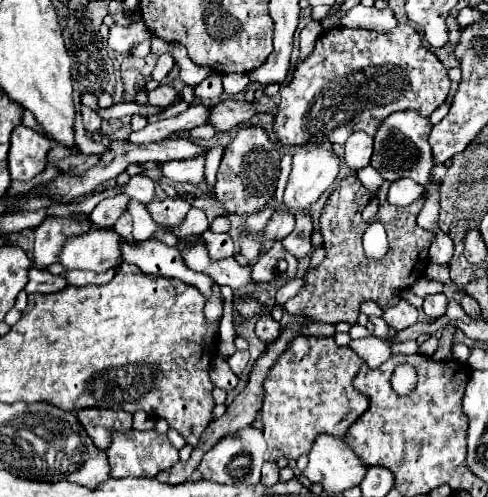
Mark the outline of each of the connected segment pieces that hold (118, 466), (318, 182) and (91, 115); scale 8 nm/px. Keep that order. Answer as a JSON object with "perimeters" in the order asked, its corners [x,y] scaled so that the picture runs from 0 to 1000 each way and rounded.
{"perimeters":[[[[270,865],[258,873],[234,873],[230,897],[217,905],[230,962],[258,962],[258,958],[299,958],[316,962],[328,946],[352,942],[365,930],[365,905],[348,893],[340,873],[324,873],[320,865]]],[[[619,298],[598,318],[582,414],[598,427],[635,419],[693,354],[693,314],[668,298]]],[[[166,211],[166,235],[172,258],[180,262],[180,266],[189,266],[189,270],[197,270],[201,262],[205,262],[205,237],[201,237],[201,229],[193,225],[193,221]]]]}

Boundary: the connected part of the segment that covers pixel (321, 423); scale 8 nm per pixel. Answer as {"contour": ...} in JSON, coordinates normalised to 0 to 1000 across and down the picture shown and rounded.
{"contour":[[[607,676],[590,692],[541,761],[533,841],[553,926],[574,918],[607,926],[615,913],[631,913],[648,873],[660,869],[705,877],[713,857],[754,821],[754,801],[721,777],[721,761],[742,732],[717,700],[689,696],[684,680]]]}

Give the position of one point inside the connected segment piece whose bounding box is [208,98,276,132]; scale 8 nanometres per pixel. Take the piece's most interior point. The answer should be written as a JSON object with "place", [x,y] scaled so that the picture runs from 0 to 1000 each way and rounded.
{"place":[465,229]}

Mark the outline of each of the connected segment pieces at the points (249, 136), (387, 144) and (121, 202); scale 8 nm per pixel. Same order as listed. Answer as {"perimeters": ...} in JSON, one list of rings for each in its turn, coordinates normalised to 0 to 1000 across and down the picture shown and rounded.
{"perimeters":[[[[529,254],[492,258],[484,278],[463,294],[455,310],[455,326],[439,370],[443,402],[459,414],[467,431],[508,435],[533,427],[561,398],[570,334],[574,334],[574,306],[566,302],[561,286],[549,278],[545,266]]],[[[828,221],[828,225],[811,225],[799,229],[799,237],[791,237],[775,262],[775,270],[766,274],[766,310],[762,310],[762,326],[758,334],[766,334],[787,362],[820,362],[820,358],[844,358],[848,366],[865,370],[873,378],[873,419],[865,419],[861,435],[857,435],[857,455],[885,463],[893,475],[885,483],[885,495],[877,503],[877,519],[889,531],[914,531],[926,519],[926,483],[898,459],[898,370],[881,366],[881,338],[885,330],[885,298],[877,294],[877,270],[881,270],[885,254],[877,245],[877,237],[861,237],[861,229],[852,229],[848,221]]],[[[262,390],[221,394],[221,398],[213,398],[189,423],[184,439],[189,439],[189,447],[197,447],[197,455],[234,455],[234,447],[242,443],[242,435],[262,423],[262,406],[266,406]]]]}

